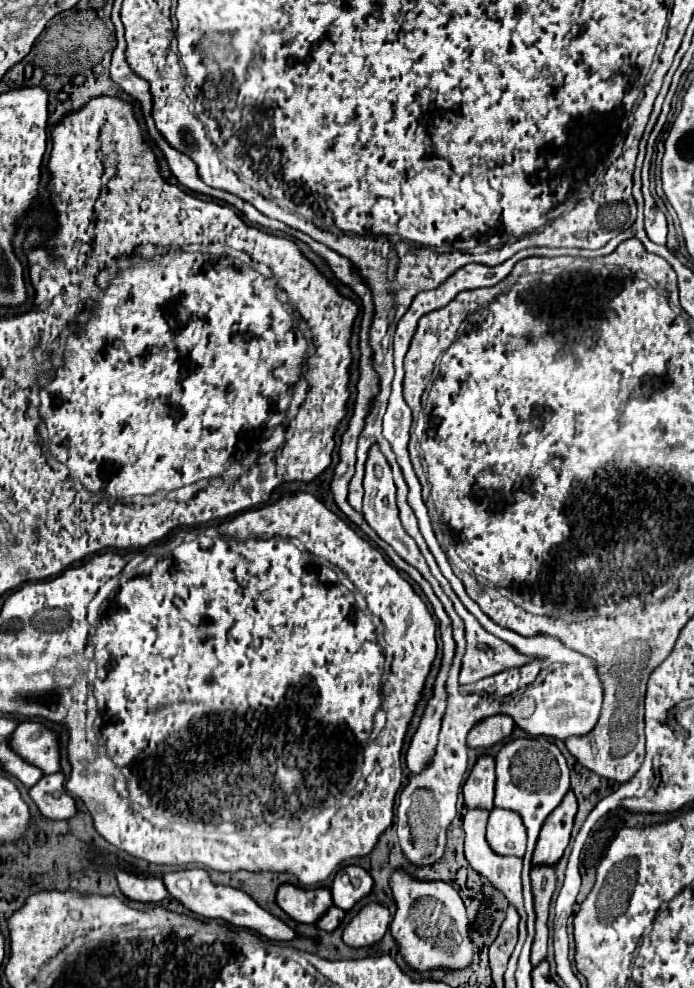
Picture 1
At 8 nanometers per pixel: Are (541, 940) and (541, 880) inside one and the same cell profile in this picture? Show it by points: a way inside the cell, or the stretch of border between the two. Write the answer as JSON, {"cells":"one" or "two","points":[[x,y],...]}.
{"cells":"one","points":[[540,909]]}

